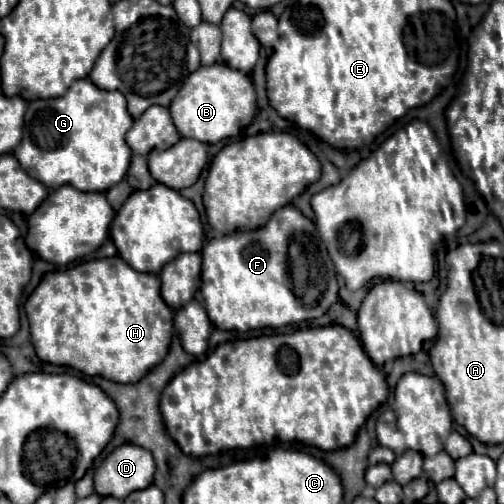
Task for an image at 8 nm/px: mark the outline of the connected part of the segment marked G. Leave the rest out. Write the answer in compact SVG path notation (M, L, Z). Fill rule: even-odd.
M89 78L75 80L67 94L49 100L33 100L25 112L23 140L19 144L19 164L33 176L41 180L47 188L55 190L69 184L83 192L105 192L123 180L131 162L131 148L125 142L125 132L131 128L133 118L127 112L127 102L121 92L109 92L97 88Z

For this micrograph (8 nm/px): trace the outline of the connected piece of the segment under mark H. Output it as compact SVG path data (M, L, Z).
M119 256L87 260L67 270L43 274L25 302L25 312L35 352L43 362L71 366L83 374L99 374L113 382L139 382L165 358L171 342L173 310L161 300L161 280L155 274L141 274L129 268Z

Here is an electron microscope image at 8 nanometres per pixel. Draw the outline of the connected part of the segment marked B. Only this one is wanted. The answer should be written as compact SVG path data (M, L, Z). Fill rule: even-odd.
M215 62L213 66L201 66L189 74L173 98L169 112L181 136L215 144L219 140L239 136L239 132L251 124L255 108L257 102L251 78L235 68L229 68L225 62Z

